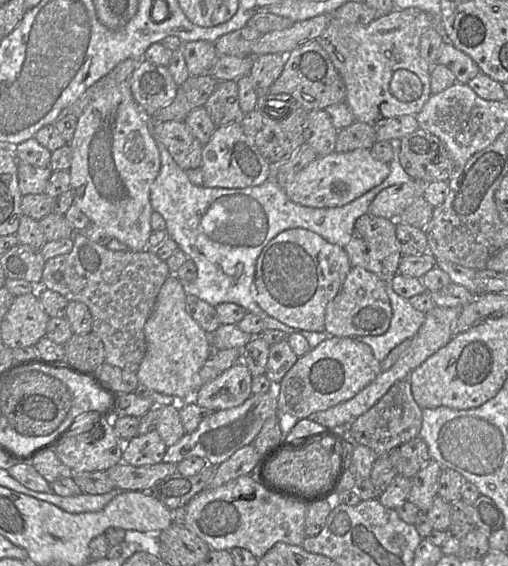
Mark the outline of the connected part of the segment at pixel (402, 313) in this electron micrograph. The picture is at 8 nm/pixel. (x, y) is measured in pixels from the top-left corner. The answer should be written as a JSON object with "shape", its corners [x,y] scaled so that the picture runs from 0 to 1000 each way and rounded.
{"shape":[[[762,507],[772,542],[772,564],[764,583],[744,594],[715,594],[707,599],[722,608],[744,638],[760,629],[799,599],[809,599],[837,565],[837,553],[819,548],[805,532],[781,519],[772,507]]]}

